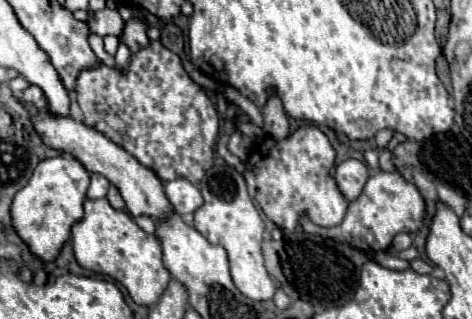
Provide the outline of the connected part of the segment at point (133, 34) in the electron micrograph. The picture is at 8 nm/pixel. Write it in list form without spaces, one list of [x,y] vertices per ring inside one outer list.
[[[128,20],[124,24],[124,30],[120,34],[120,42],[126,44],[130,48],[132,54],[136,54],[138,50],[146,48],[150,44],[150,38],[148,38],[148,24],[144,20]]]

